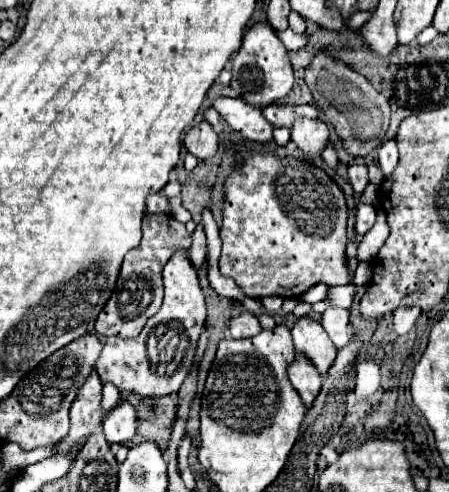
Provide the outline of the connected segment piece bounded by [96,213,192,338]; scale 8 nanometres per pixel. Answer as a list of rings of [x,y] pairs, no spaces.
[[[145,214],[142,221],[142,242],[138,248],[130,250],[124,258],[124,268],[120,270],[120,278],[112,298],[106,302],[104,310],[98,314],[96,332],[102,336],[122,336],[134,338],[142,332],[148,318],[152,318],[162,306],[162,268],[170,260],[170,256],[178,250],[188,250],[192,243],[186,226],[166,214]]]

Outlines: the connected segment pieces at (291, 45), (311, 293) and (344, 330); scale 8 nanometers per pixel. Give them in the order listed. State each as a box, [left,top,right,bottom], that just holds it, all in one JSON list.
[[278,28,308,50],[299,283,327,301],[320,306,350,348]]

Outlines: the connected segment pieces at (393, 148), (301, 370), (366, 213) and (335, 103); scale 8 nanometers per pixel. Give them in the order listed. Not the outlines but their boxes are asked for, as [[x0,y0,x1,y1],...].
[[378,140,398,176],[288,352,320,408],[356,204,376,236],[306,52,390,154]]

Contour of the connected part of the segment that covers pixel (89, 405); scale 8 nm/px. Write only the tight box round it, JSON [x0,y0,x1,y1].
[56,370,102,454]

